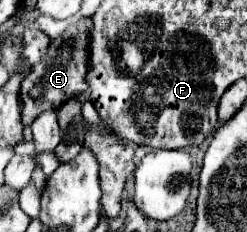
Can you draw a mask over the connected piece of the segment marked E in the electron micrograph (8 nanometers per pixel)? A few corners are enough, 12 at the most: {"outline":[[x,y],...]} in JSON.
{"outline":[[92,20],[52,40],[20,84],[22,122],[88,90]]}

